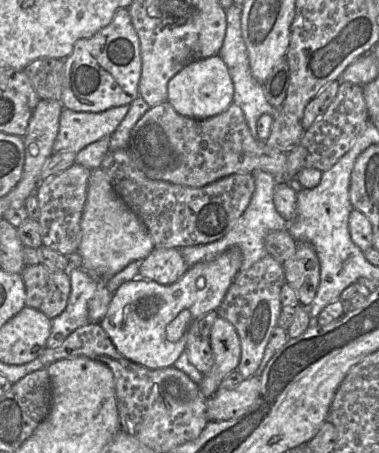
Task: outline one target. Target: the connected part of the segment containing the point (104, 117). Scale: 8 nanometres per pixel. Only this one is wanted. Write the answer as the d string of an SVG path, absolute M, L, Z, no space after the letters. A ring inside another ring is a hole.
M129 106L112 107L102 112L77 112L63 108L53 151L77 154L87 145L110 137L126 116Z

